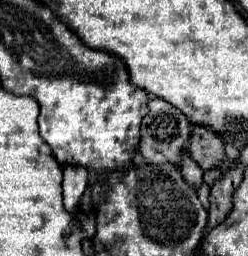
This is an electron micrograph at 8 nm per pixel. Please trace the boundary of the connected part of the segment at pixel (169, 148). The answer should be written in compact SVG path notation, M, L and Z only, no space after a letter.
M152 97L148 101L148 113L142 121L142 129L140 129L140 155L148 161L148 163L174 163L180 165L180 151L184 147L188 147L188 137L190 137L190 121L188 117L184 117L184 113L180 113L180 109L176 109L174 105L170 105L168 101L160 99L160 97Z

